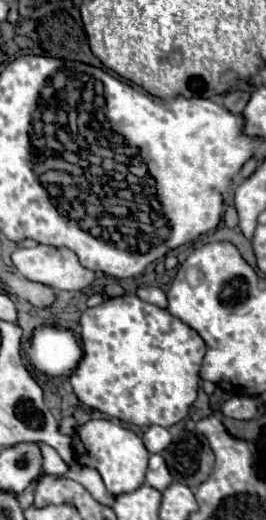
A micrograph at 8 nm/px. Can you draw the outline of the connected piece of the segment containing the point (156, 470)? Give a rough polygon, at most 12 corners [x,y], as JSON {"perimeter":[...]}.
{"perimeter":[[151,455],[147,485],[163,491],[171,477],[163,457]]}

